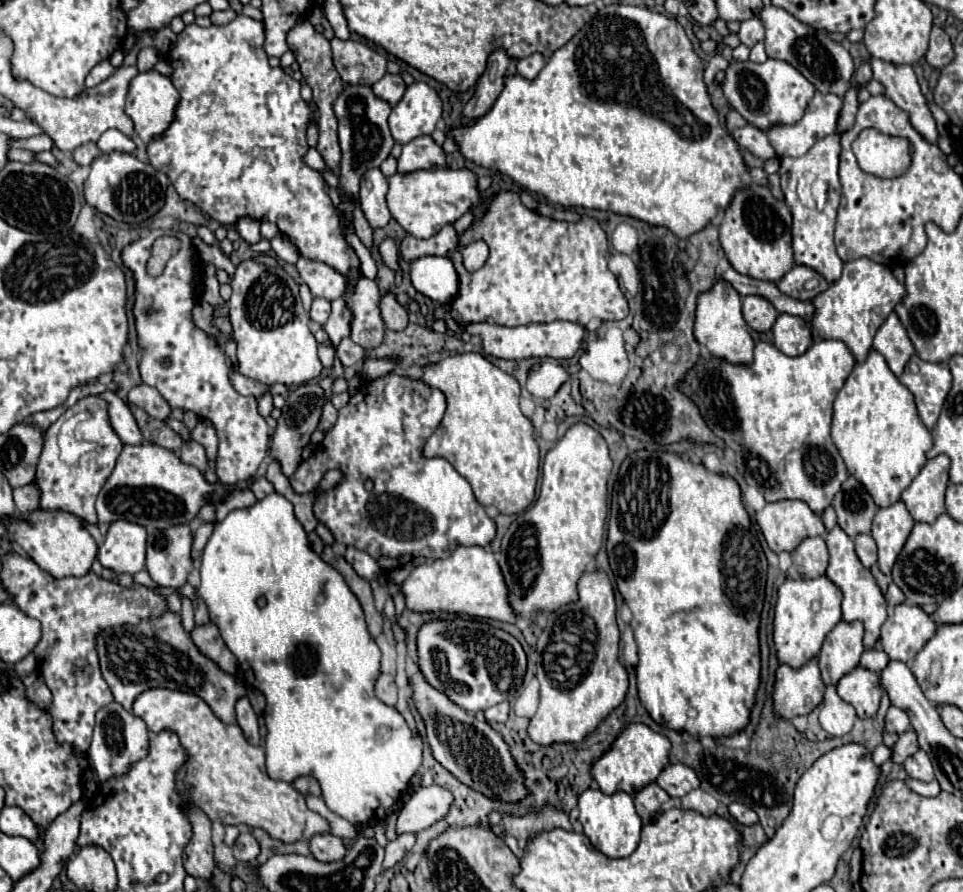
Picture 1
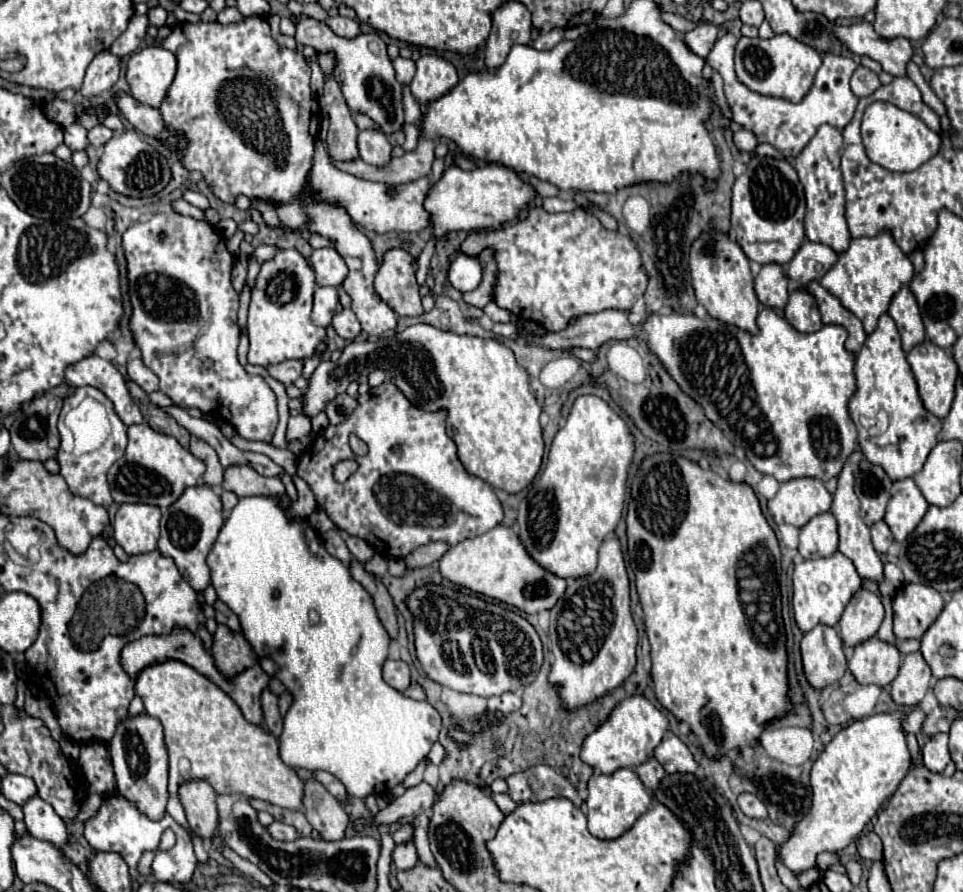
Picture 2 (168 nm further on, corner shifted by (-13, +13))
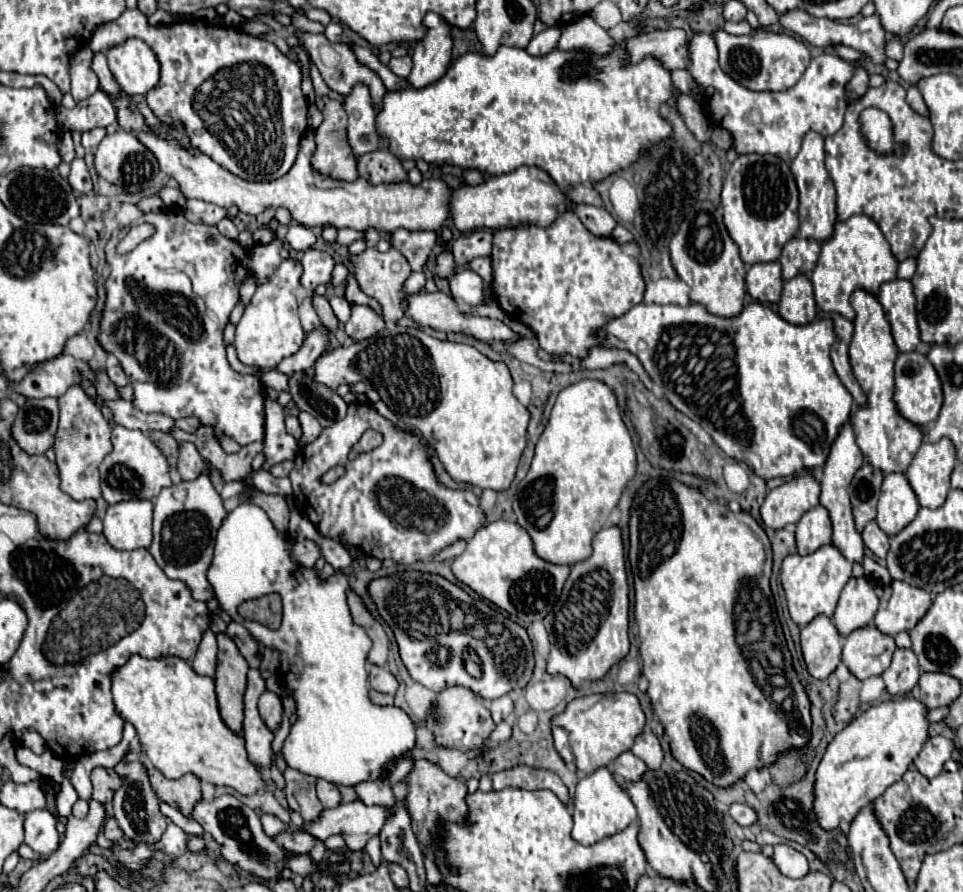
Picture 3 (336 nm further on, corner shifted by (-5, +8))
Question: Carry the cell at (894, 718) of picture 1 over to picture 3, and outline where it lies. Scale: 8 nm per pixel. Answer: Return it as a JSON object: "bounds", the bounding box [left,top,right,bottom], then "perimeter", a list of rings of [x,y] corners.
{"bounds":[882,649,920,695],"perimeter":[[[896,649],[892,657],[892,665],[882,675],[886,683],[886,691],[890,695],[908,695],[920,679],[918,659],[912,649]]]}

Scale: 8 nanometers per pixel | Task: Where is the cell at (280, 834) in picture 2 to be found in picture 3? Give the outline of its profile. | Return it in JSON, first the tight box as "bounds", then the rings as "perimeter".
{"bounds":[276,831,314,853],"perimeter":[[[282,831],[280,835],[276,835],[276,841],[294,853],[308,853],[314,845],[314,837],[306,831]]]}

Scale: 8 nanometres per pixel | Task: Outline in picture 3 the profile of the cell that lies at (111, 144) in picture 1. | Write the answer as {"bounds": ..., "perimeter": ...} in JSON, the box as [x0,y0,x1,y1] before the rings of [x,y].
{"bounds":[56,91,116,131],"perimeter":[[[96,91],[92,97],[76,103],[74,109],[58,107],[56,119],[62,129],[70,131],[90,131],[96,127],[110,127],[116,123],[116,111],[112,101],[104,91]]]}

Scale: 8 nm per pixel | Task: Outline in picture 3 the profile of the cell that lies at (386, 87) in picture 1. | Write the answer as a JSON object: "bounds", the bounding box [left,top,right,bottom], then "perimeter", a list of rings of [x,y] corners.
{"bounds":[388,55,412,77],"perimeter":[[[406,55],[406,57],[400,57],[400,59],[390,59],[390,63],[388,63],[388,67],[390,67],[390,71],[392,73],[396,73],[398,77],[408,77],[410,75],[410,69],[412,69],[412,59]]]}

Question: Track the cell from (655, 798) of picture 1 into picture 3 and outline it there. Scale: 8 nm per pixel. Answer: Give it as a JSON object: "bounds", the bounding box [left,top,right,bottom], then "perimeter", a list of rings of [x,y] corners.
{"bounds":[614,751,648,783],"perimeter":[[[626,751],[622,753],[616,761],[614,761],[614,773],[616,777],[628,783],[636,783],[638,779],[642,779],[642,775],[648,771],[646,763],[642,763],[642,759],[638,759],[634,753]]]}

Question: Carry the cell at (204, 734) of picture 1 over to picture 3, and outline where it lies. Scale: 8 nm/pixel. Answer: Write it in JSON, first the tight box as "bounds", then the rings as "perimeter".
{"bounds":[112,655,268,795],"perimeter":[[[140,655],[130,657],[130,661],[114,673],[112,693],[116,711],[122,719],[130,721],[136,727],[138,739],[146,757],[160,769],[168,779],[180,779],[186,773],[194,773],[200,781],[212,785],[226,785],[236,789],[240,795],[252,795],[260,789],[266,789],[268,783],[262,779],[258,765],[248,759],[244,737],[226,727],[218,711],[218,699],[214,691],[214,681],[192,671],[192,667],[180,657],[162,657],[162,659],[144,659]]]}

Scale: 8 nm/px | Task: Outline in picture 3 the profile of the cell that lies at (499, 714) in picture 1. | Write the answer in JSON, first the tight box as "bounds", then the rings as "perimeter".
{"bounds":[490,695,514,723],"perimeter":[[[504,695],[504,697],[494,699],[494,701],[490,703],[490,711],[492,711],[494,721],[498,723],[498,721],[506,719],[506,717],[508,717],[508,715],[514,711],[514,703],[512,703],[512,699],[510,699],[508,695]]]}

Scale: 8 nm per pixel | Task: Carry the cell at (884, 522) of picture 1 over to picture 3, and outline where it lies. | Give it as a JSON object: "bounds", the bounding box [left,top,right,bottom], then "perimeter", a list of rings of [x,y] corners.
{"bounds":[878,473,918,537],"perimeter":[[[890,473],[884,477],[882,495],[878,501],[878,527],[894,537],[918,515],[918,499],[904,473]]]}

